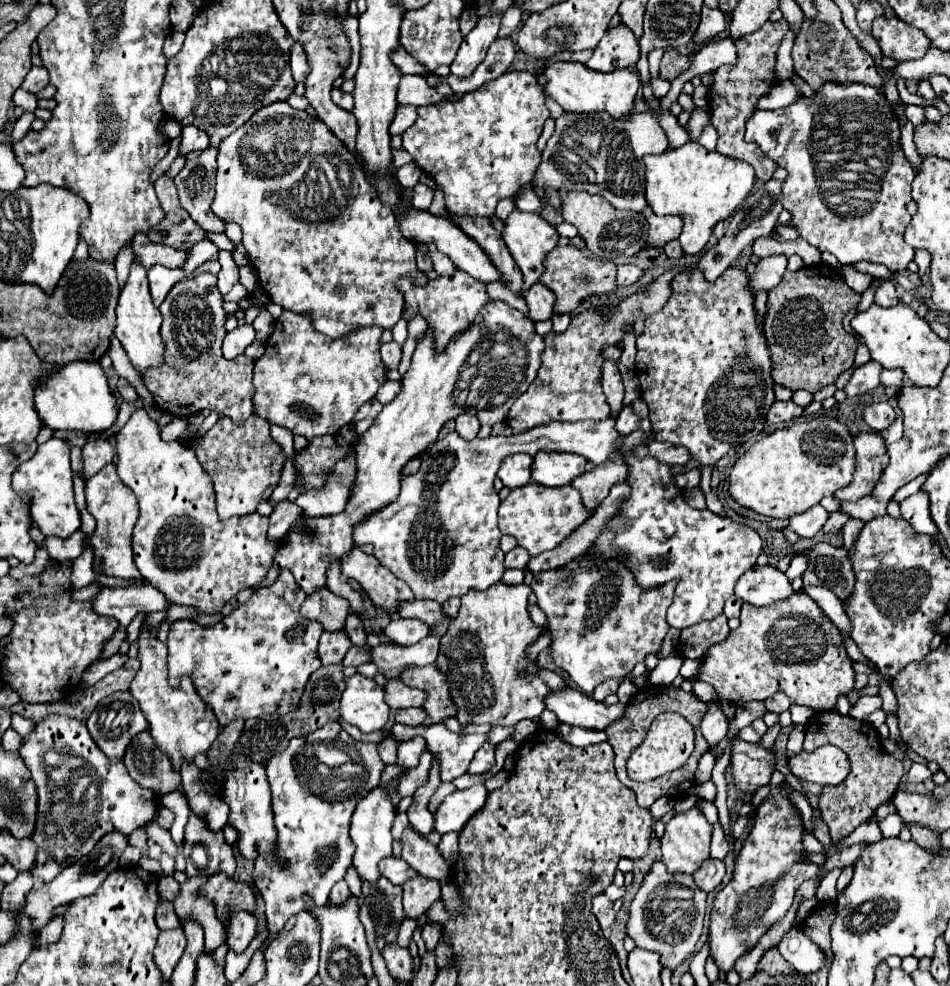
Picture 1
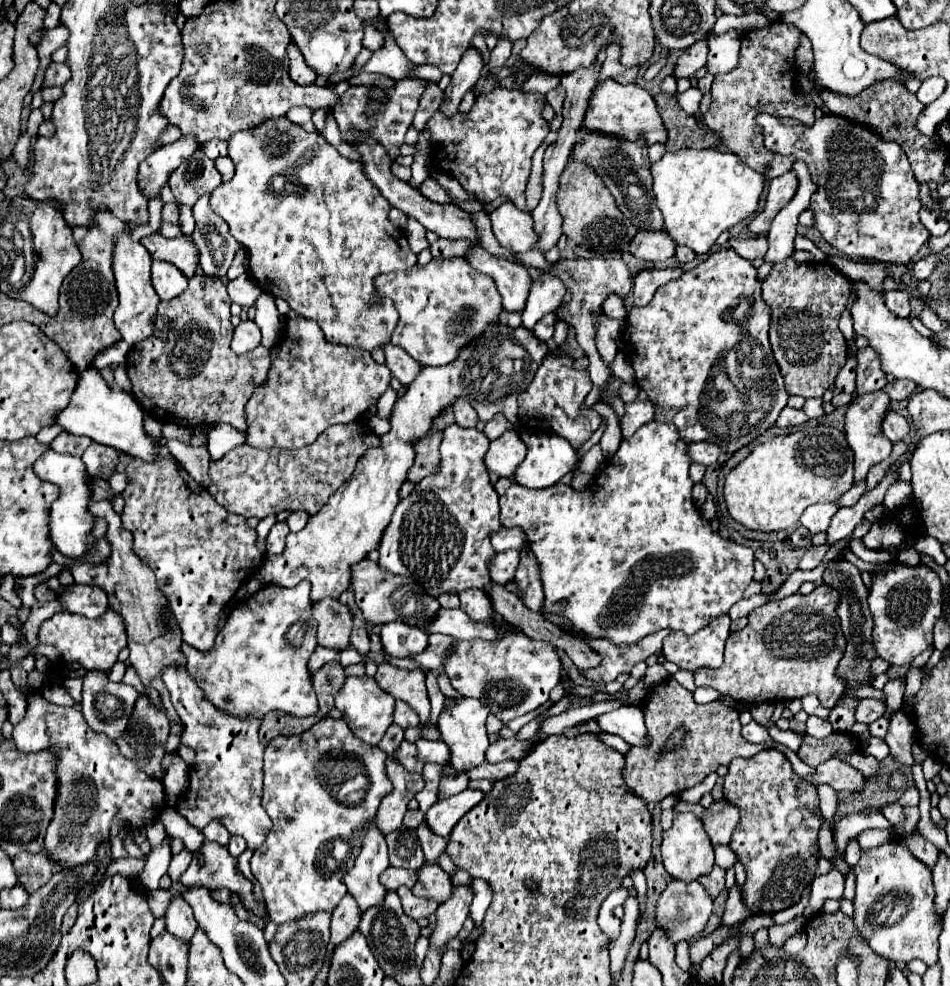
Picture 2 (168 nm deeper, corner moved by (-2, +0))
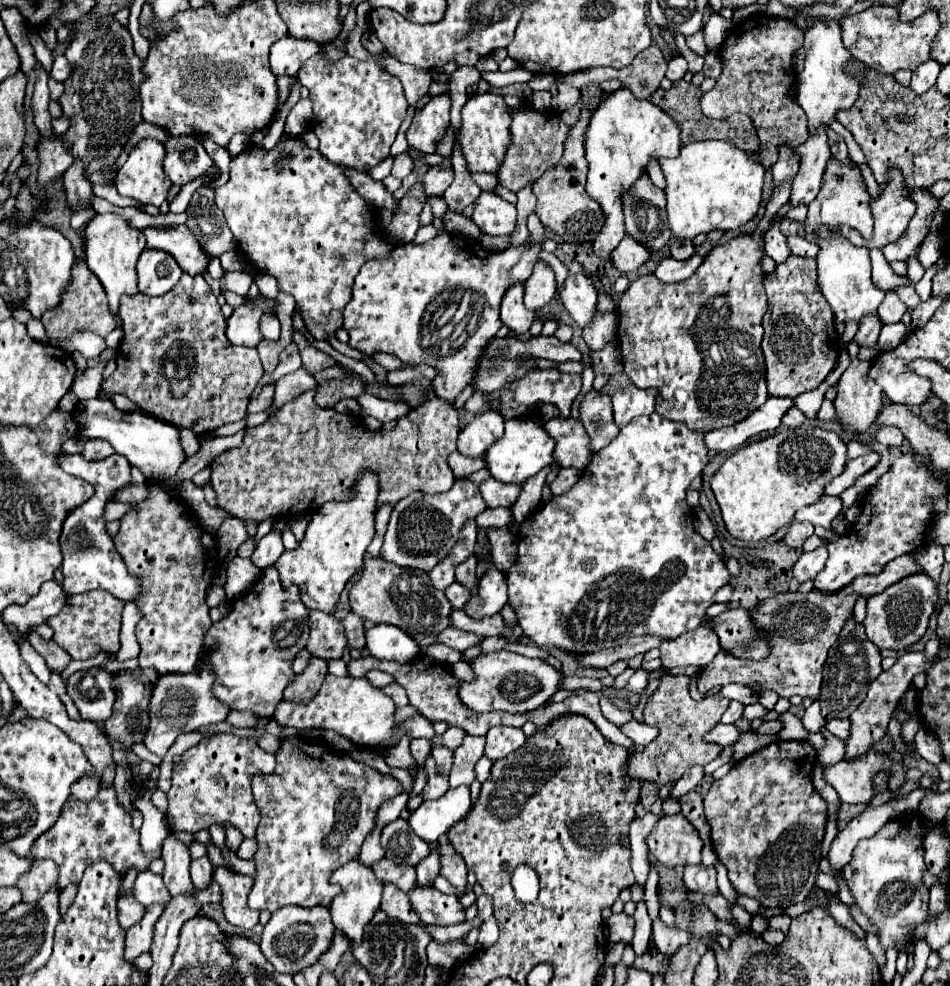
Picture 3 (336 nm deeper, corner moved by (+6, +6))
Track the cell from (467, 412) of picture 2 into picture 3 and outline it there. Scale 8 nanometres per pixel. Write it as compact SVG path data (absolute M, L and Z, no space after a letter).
M451 233L437 235L425 243L405 243L393 247L385 261L369 259L355 277L353 297L343 311L343 329L349 333L349 345L365 357L375 353L391 353L407 363L427 363L437 371L433 381L437 397L455 401L455 397L473 383L473 369L485 351L485 345L501 329L499 307L505 291L515 283L525 283L537 263L541 245L509 247L505 251L487 251L477 241L455 237Z

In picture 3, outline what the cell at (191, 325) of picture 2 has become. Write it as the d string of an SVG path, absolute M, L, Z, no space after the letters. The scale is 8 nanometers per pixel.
M183 273L179 283L161 297L149 297L143 293L121 297L119 317L123 321L123 339L115 353L117 369L101 383L101 391L97 395L99 399L111 399L111 395L121 393L137 403L137 407L147 415L167 421L179 429L191 429L195 435L245 419L249 397L263 377L263 367L257 349L235 347L225 337L227 321L203 275L191 277Z

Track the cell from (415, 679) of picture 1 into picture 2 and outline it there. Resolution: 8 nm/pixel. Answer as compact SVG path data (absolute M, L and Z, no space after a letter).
M459 697L453 699L453 707L443 707L439 715L439 731L443 743L451 751L449 763L457 771L465 771L469 767L475 767L485 761L485 751L489 747L489 737L485 729L485 719L489 715L489 709L479 703L479 699L469 699L469 697Z

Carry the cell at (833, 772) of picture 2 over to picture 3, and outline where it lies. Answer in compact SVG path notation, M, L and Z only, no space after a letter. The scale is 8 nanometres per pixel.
M869 749L855 761L839 761L823 771L827 783L837 791L843 803L871 803L875 797L875 773L891 773L893 759L885 753Z

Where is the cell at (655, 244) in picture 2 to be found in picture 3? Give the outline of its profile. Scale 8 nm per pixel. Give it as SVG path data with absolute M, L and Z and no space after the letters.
M629 235L623 237L623 241L617 245L617 249L611 253L611 261L613 265L623 273L623 275L629 275L629 273L635 273L641 265L645 265L649 261L649 251L639 245L635 239L631 239Z

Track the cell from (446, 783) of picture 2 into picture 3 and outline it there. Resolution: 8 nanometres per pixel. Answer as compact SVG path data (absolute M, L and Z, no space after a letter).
M433 745L431 755L437 761L437 769L441 769L441 773L451 771L451 765L453 765L453 751L451 749L445 749L443 745Z

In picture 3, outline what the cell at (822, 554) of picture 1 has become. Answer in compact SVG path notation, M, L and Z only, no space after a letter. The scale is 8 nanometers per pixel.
M849 619L837 643L833 645L833 649L829 649L829 657L823 665L823 685L819 693L819 703L821 703L821 713L825 721L849 719L849 715L863 703L869 691L869 685L883 671L881 659L883 657L879 649L867 639L863 625L857 625L855 619Z

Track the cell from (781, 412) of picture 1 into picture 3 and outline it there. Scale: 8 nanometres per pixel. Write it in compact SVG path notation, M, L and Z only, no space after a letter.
M797 407L789 409L789 411L783 415L783 427L789 427L789 429L799 427L803 421L805 421L805 415L803 415Z

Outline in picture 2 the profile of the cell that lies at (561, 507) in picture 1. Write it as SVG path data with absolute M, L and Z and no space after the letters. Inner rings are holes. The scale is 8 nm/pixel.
M649 421L641 429L637 429L633 437L623 439L619 451L611 459L607 459L607 467L605 467L605 473L601 475L601 483L595 481L593 487L589 487L585 491L577 491L571 485L563 485L563 483L557 483L557 485L545 487L545 489L527 489L527 487L521 487L519 483L513 483L507 489L507 493L499 499L499 503L501 503L501 525L507 529L511 529L511 527L523 529L527 535L529 547L541 565L541 581L543 581L543 593L545 593L545 603L543 603L541 613L565 615L571 621L569 631L575 635L587 633L589 637L607 637L619 645L619 643L633 643L633 641L637 641L637 639L641 639L653 631L665 629L665 627L681 629L687 635L691 635L693 631L705 627L705 623L709 623L711 619L725 615L731 609L731 605L743 597L743 591L753 581L753 575L755 575L753 549L721 537L717 531L711 529L711 521L707 521L701 515L701 511L695 507L695 503L691 499L693 481L689 477L691 459L685 453L685 445L687 443L679 437L679 433L673 425ZM561 599L567 599L565 609L557 607L557 601L561 601Z

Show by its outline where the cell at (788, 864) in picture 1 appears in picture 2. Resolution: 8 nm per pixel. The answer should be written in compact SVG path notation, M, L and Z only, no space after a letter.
M763 749L753 759L729 763L723 793L741 811L741 821L729 843L747 873L741 901L757 915L795 905L805 885L817 875L817 831L821 827L817 789L799 779L781 751Z

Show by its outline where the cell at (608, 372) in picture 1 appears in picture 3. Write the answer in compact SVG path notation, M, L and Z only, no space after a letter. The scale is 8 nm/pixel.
M569 273L559 289L559 299L579 327L591 321L597 307L597 291L585 273Z

